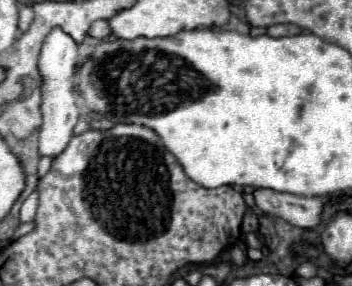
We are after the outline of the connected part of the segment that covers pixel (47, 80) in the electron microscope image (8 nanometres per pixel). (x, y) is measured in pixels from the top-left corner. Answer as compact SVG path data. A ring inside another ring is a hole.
M52 28L52 32L46 36L44 44L42 44L42 52L38 58L38 72L42 76L42 86L40 86L40 94L42 94L42 126L40 126L40 156L52 156L56 158L70 142L72 138L72 128L76 126L78 118L80 118L80 108L76 104L76 66L80 62L78 56L78 44L72 40L70 34L66 34L62 28Z

